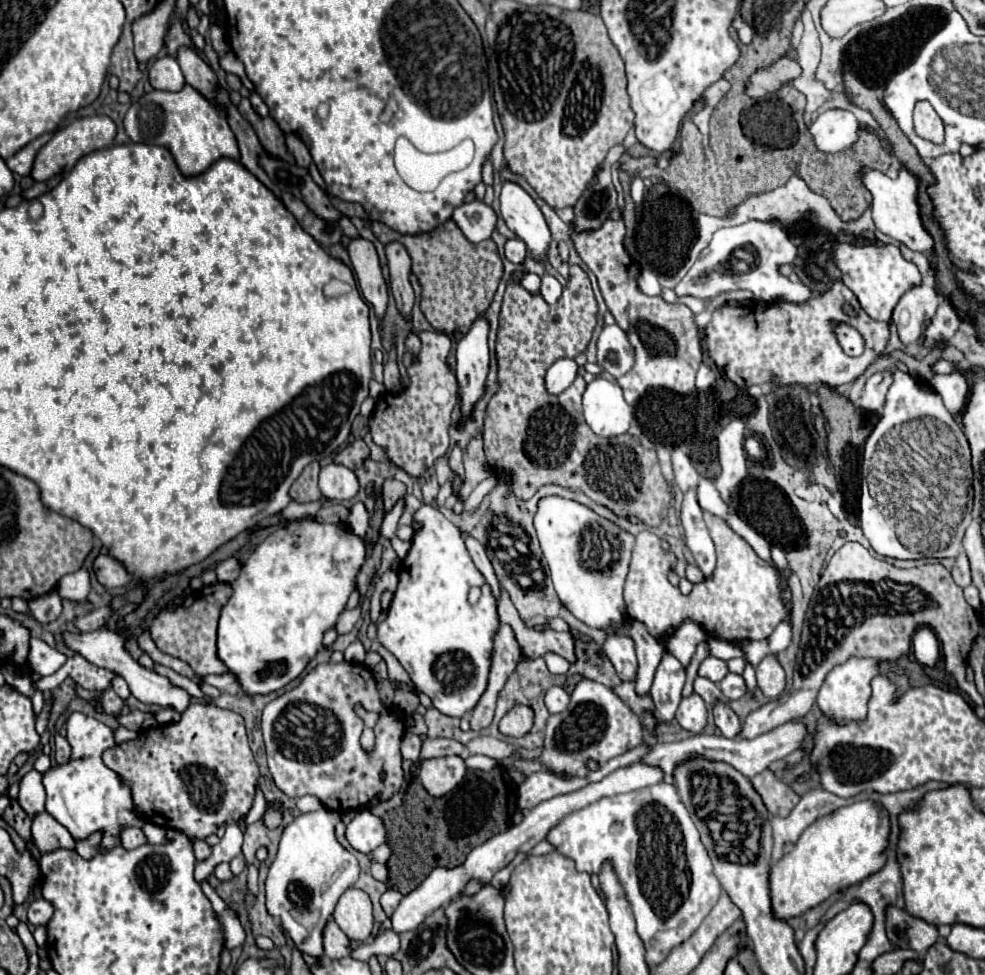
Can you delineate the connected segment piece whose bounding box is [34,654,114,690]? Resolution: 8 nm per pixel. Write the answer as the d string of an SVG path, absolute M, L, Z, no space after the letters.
M74 654L66 660L66 663L56 674L42 678L40 682L34 684L34 688L54 690L66 678L72 678L78 686L82 686L86 690L106 690L110 686L112 676L114 676L114 672L104 670L100 666L94 666L86 658L82 658L80 654Z

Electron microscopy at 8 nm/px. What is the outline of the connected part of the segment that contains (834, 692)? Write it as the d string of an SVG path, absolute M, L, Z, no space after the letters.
M850 658L848 662L836 666L828 678L824 680L818 692L818 706L824 714L832 716L836 722L848 720L864 720L866 718L866 702L870 698L870 680L878 674L880 660L874 658Z

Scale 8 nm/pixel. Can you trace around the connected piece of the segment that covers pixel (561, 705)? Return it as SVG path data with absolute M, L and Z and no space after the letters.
M554 686L554 688L548 688L548 690L546 690L544 702L546 702L548 712L550 712L550 714L556 714L556 712L562 712L562 710L568 706L570 696L564 692L562 686Z

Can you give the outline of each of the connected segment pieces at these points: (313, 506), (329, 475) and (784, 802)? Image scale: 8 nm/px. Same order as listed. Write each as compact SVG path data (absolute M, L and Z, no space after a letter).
M320 498L318 502L308 502L308 504L298 504L290 502L280 514L284 520L300 520L300 518L314 518L316 512L326 504L326 498Z
M328 464L320 470L320 492L330 500L352 500L360 490L358 478L352 470L340 464Z
M764 770L758 776L754 776L752 786L762 796L768 812L774 816L788 816L794 804L798 804L800 800L800 796L788 784L776 780L776 776L770 770Z

